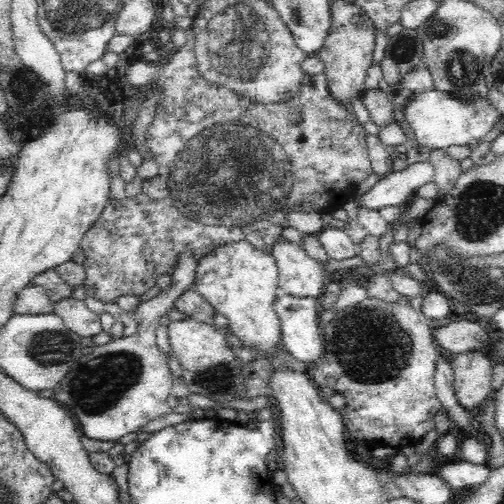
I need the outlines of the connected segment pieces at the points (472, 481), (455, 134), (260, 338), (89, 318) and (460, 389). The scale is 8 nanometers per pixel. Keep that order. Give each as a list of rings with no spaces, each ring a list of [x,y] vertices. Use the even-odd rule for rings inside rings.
[[[466,461],[446,462],[436,468],[440,477],[453,489],[475,490],[490,476],[491,468],[485,464],[472,464]]]
[[[436,89],[416,93],[408,98],[404,104],[403,120],[406,120],[414,132],[413,145],[430,149],[448,149],[452,146],[465,146],[472,140],[479,141],[484,138],[498,120],[498,109],[492,106],[489,100],[470,100],[461,102],[453,98],[448,91]]]
[[[232,241],[202,257],[196,268],[196,284],[192,289],[198,291],[216,313],[228,318],[228,325],[220,330],[224,332],[230,329],[244,343],[266,353],[275,351],[276,345],[283,346],[280,319],[272,310],[279,285],[279,271],[272,253],[254,248],[248,241]]]
[[[74,297],[51,301],[53,312],[63,317],[66,328],[73,330],[78,336],[93,337],[102,332],[100,327],[100,315],[94,313],[84,301]]]
[[[482,351],[464,352],[449,358],[457,403],[471,412],[492,392],[492,361]]]

